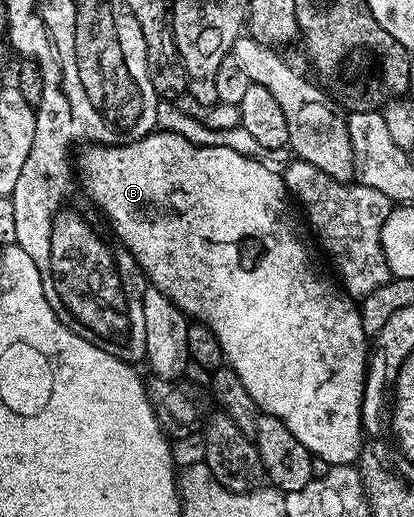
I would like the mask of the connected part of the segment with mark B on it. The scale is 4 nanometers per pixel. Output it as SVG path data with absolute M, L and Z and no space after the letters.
M158 129L146 135L144 139L134 139L131 143L87 145L84 148L79 155L79 171L77 167L77 179L81 184L82 194L88 200L91 198L103 210L104 217L111 222L111 227L115 230L114 238L135 258L146 282L161 293L165 293L165 297L169 297L169 301L176 303L184 315L209 325L209 329L217 333L217 341L221 341L226 366L233 368L237 377L241 377L241 385L249 389L249 397L253 397L260 412L285 421L293 437L297 437L297 441L301 441L301 445L305 445L305 449L309 449L320 464L333 467L358 464L363 454L365 438L363 385L367 382L369 366L369 336L361 325L356 300L348 295L330 274L327 276L319 268L310 245L303 240L303 235L299 232L300 216L289 198L282 174L278 170L275 172L273 168L259 163L263 161L250 155L242 155L224 147L202 147L200 143L190 143L188 139L177 133Z

